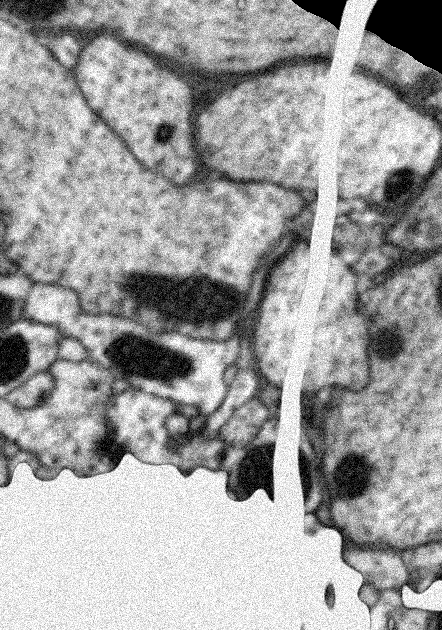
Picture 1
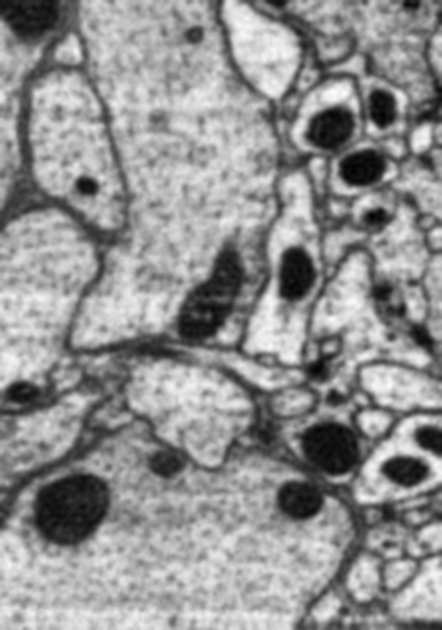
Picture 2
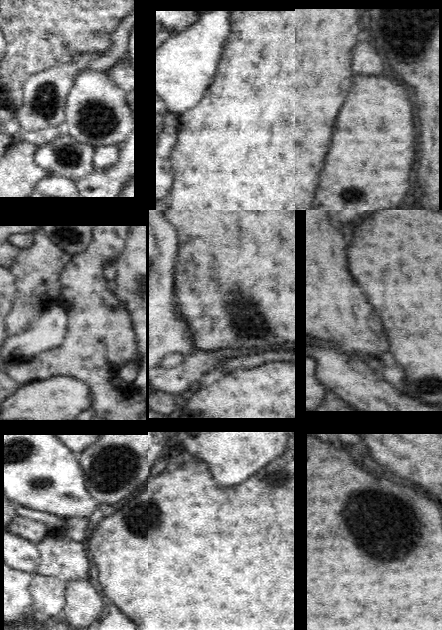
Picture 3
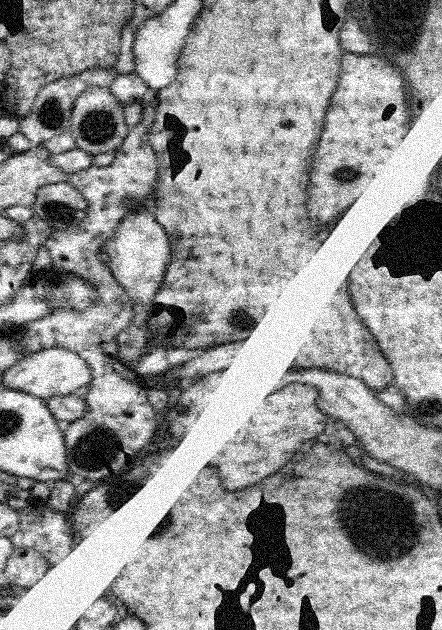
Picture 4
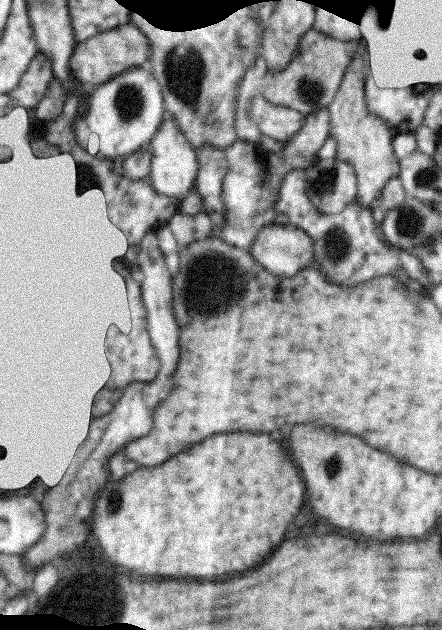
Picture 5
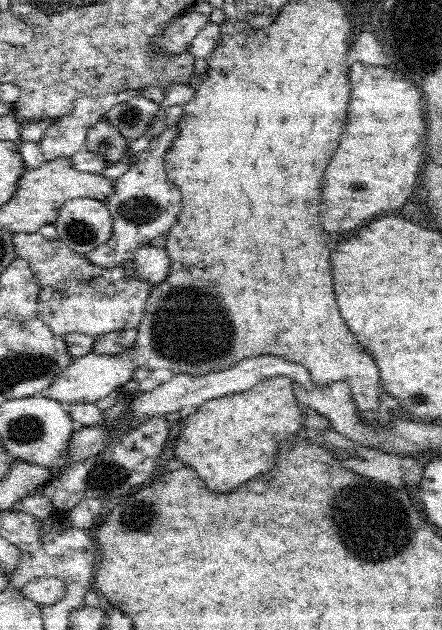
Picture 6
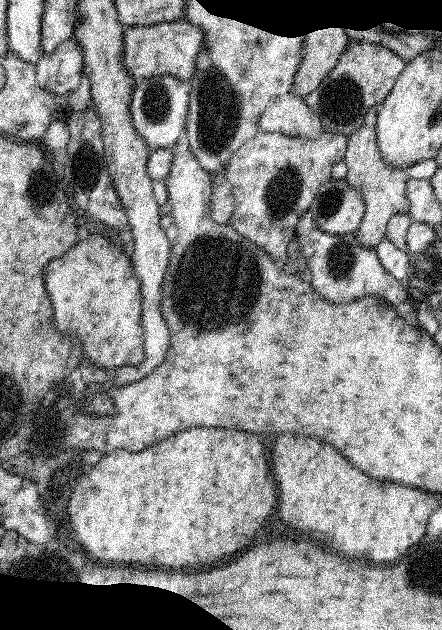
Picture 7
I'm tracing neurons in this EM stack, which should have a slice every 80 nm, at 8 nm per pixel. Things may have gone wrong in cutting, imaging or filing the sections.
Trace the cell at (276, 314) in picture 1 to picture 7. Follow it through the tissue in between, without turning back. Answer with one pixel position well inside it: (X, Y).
(96, 297)

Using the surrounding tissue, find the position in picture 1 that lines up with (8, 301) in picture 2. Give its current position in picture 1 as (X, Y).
(311, 124)

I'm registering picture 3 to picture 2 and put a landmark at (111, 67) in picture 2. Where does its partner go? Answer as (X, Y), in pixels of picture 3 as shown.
(326, 76)

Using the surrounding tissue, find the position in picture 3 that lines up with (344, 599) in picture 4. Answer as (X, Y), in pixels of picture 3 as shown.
(351, 608)

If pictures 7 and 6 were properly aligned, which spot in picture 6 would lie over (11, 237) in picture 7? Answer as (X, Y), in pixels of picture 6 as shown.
(194, 537)

